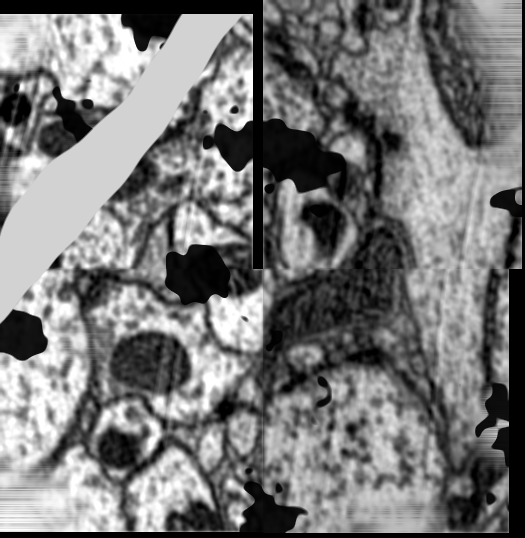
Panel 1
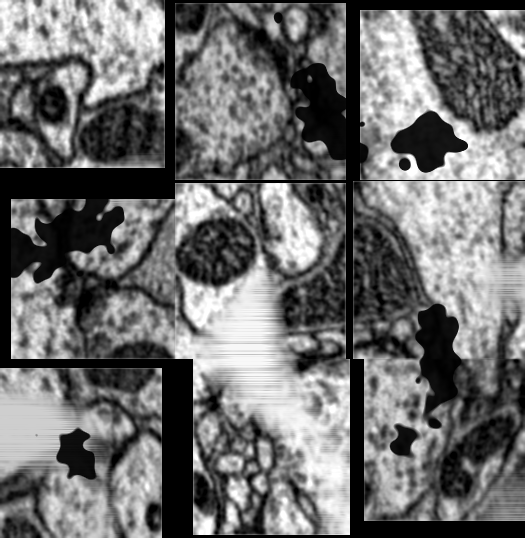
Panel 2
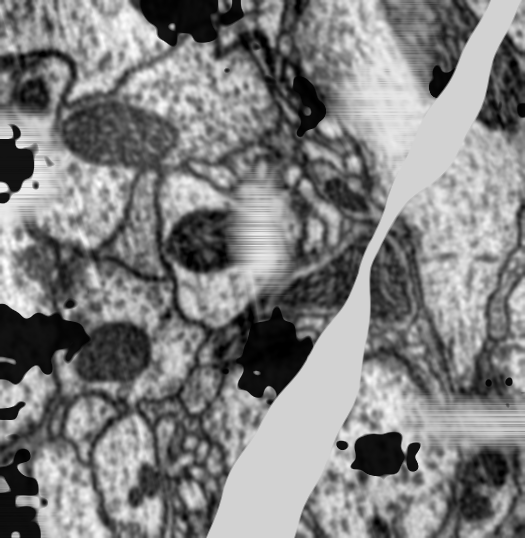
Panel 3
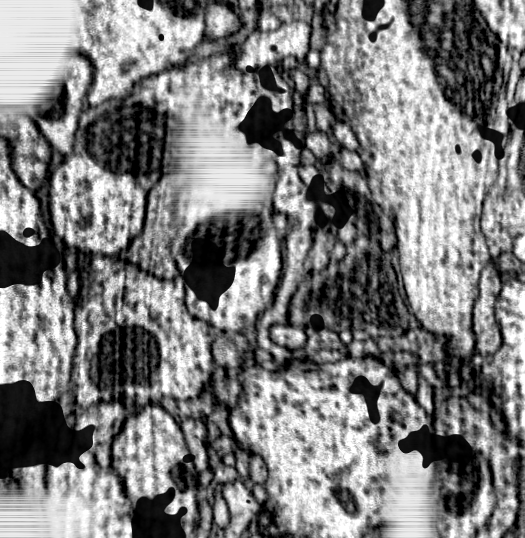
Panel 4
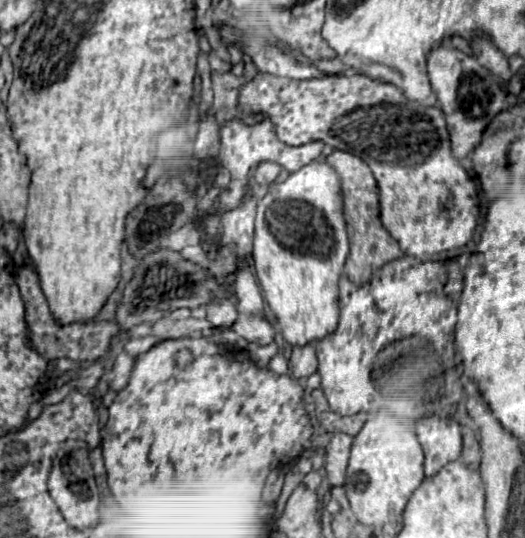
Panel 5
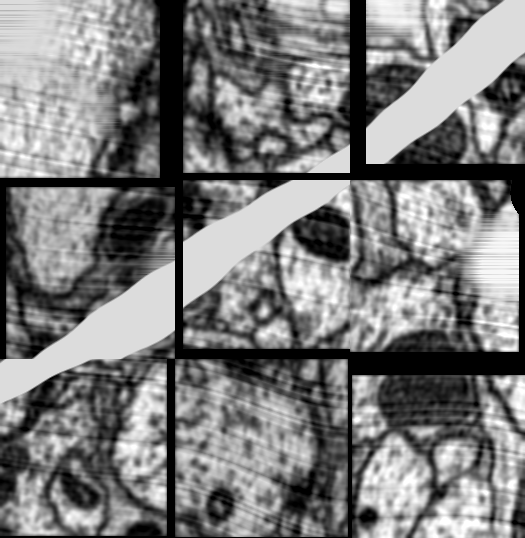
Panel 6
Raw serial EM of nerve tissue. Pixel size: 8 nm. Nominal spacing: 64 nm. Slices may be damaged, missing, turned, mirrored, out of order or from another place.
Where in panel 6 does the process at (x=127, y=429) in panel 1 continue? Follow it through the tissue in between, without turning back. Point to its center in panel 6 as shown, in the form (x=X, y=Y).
(x=453, y=456)

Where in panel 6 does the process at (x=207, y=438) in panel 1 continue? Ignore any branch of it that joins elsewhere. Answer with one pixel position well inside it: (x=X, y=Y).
(x=339, y=485)

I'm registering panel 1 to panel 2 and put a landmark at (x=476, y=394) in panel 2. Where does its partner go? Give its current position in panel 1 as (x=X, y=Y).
(x=462, y=427)

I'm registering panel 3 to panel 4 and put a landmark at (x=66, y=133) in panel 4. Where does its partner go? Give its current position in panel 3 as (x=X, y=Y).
(x=49, y=125)

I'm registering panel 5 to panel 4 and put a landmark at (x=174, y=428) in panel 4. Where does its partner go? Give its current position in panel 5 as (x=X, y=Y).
(x=359, y=440)

